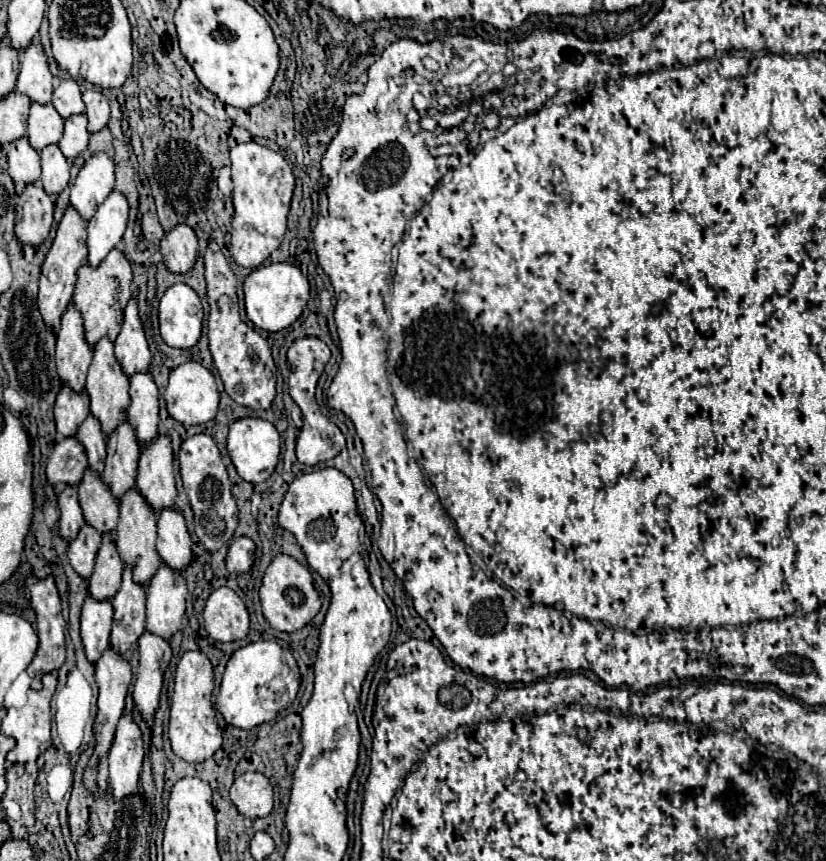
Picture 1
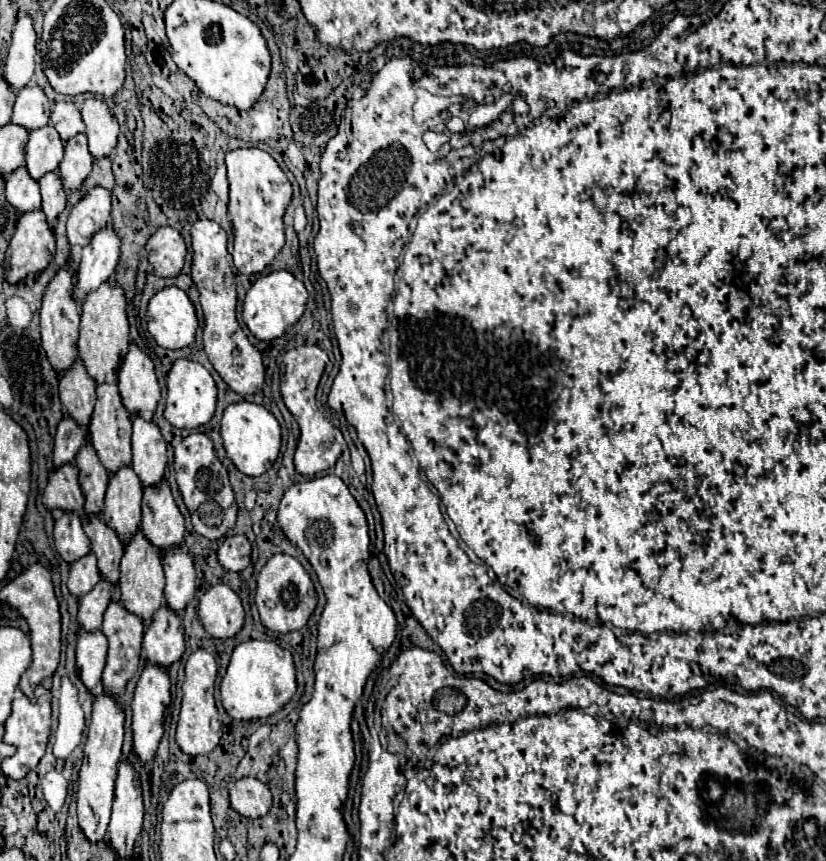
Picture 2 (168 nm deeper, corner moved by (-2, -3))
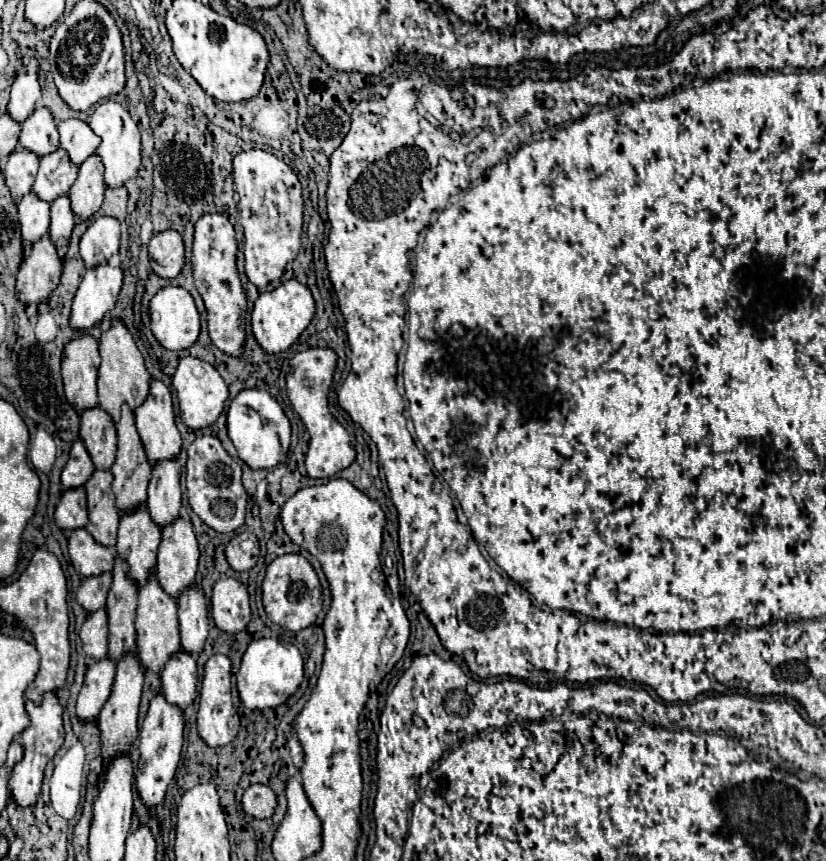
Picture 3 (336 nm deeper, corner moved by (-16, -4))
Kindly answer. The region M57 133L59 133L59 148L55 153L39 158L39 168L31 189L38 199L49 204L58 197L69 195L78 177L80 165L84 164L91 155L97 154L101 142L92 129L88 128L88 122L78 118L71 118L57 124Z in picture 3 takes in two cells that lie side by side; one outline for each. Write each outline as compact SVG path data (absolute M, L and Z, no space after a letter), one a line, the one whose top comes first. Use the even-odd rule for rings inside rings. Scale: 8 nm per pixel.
M78 118L62 121L57 124L57 133L59 133L59 148L77 168L84 164L88 157L97 154L101 139L88 128L87 121Z
M58 148L55 153L39 158L39 168L31 192L38 199L52 204L58 197L69 195L78 171L79 168Z

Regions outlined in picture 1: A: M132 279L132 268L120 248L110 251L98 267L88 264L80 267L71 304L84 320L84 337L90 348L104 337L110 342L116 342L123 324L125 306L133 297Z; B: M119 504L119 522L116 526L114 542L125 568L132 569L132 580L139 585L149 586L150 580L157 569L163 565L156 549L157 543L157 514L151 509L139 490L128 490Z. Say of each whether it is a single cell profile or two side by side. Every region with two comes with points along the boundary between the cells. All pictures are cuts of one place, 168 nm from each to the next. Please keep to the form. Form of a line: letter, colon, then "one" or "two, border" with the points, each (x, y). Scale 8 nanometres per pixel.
A: one
B: one

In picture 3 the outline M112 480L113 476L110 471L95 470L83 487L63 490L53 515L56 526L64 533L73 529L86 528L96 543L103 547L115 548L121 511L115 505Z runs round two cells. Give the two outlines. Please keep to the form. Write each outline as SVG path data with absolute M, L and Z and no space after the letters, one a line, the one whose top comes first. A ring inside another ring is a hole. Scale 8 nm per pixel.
M95 470L84 490L87 495L89 524L85 527L94 541L103 547L115 548L121 511L115 505L110 471Z
M84 487L63 490L53 517L56 526L64 533L87 527L89 517Z

